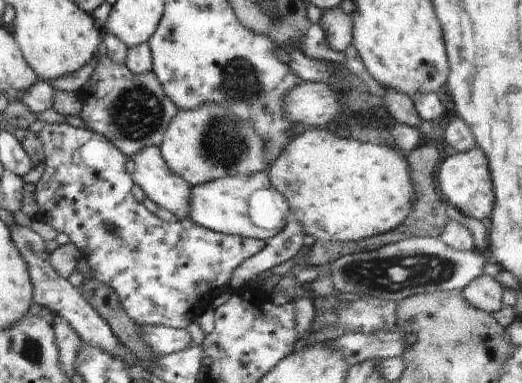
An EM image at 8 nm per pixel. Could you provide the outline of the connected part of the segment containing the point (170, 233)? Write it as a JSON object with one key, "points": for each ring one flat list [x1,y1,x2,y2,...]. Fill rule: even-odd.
{"points":[[45,123,43,129,39,131,39,141,43,145,43,154,45,154,45,171,43,176,35,184,35,201,39,206,39,212,35,215,34,219,39,220,49,226,53,227,57,232,63,232,69,235,71,243,79,249,81,256,84,256,91,268,90,277,95,277,97,282,103,283,108,287,111,287,115,291,117,298,120,301,120,305,123,307,126,315,129,315,130,319,137,325,149,325,151,327,155,325,165,326,171,329,185,329,193,322,198,322,203,311,207,307,211,307,211,301,220,295,224,289,228,289,229,281,231,281,231,275,233,271,239,268,239,265,253,257,265,247,267,241,261,241,261,239,239,237,231,234,221,234,215,231,207,230,201,225,197,225,190,218,184,218,176,223,167,223,161,220,159,217,147,211,142,203,139,203,137,199,132,195,131,189,134,185,130,174,130,162,129,159,121,154,121,151,117,150,117,147,113,146,103,135,90,131,88,128,81,129,79,127,72,127,66,123]]}

